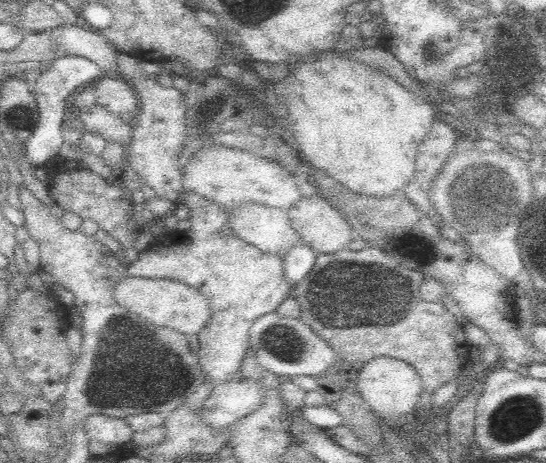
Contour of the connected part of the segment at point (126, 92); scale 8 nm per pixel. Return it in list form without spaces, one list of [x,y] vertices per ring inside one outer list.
[[[102,75],[95,86],[96,105],[106,107],[115,115],[134,118],[138,111],[138,96],[129,82]]]

